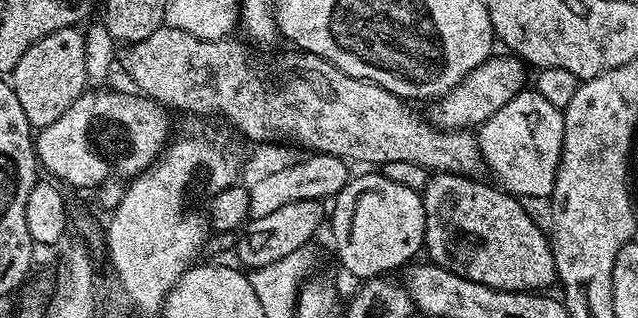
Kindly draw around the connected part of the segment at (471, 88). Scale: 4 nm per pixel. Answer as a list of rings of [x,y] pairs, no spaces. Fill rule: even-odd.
[[[493,55],[489,57],[458,87],[445,93],[443,97],[433,100],[431,102],[432,113],[430,112],[432,124],[440,129],[475,130],[484,125],[486,119],[490,119],[490,115],[494,115],[494,111],[506,107],[506,103],[510,103],[510,99],[514,99],[514,95],[524,92],[526,88],[526,82],[524,82],[525,62],[515,55],[503,56]]]

